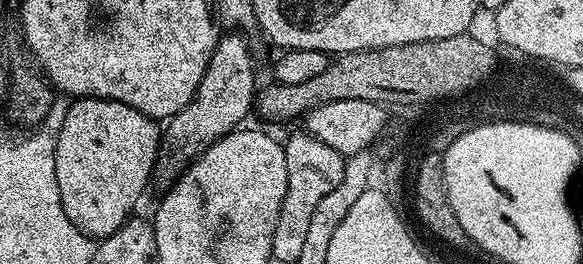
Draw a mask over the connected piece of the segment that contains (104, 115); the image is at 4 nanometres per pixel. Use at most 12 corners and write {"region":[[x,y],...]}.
{"region":[[81,97],[56,136],[66,219],[114,235],[137,212],[162,129]]}

